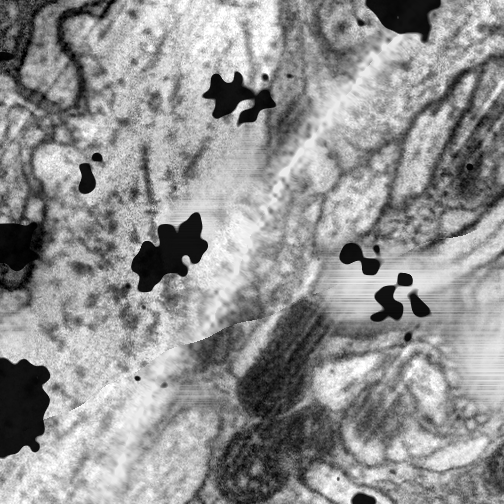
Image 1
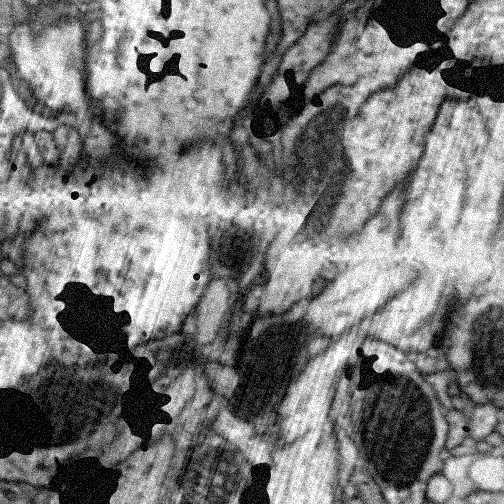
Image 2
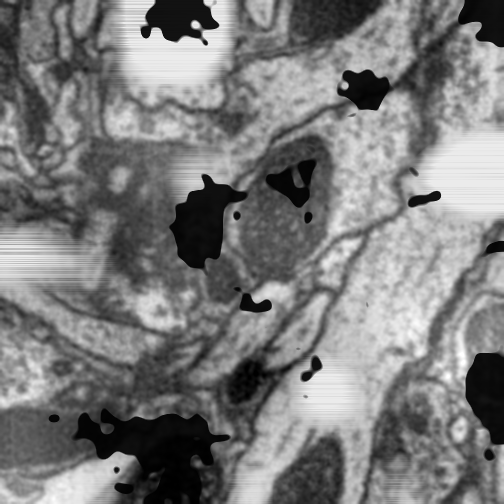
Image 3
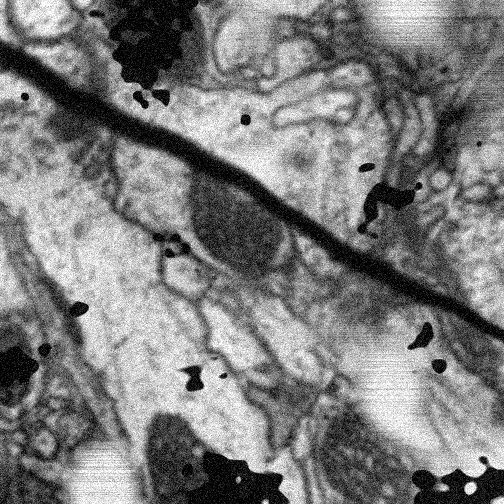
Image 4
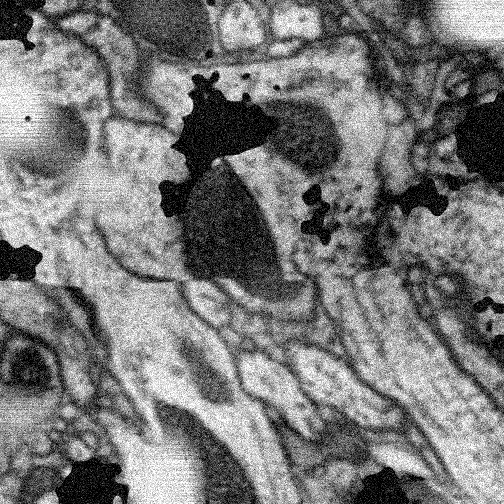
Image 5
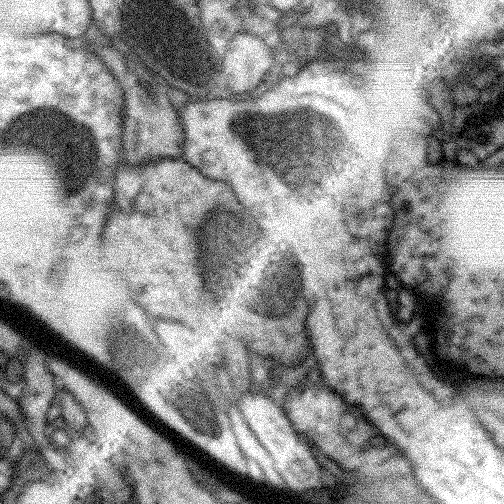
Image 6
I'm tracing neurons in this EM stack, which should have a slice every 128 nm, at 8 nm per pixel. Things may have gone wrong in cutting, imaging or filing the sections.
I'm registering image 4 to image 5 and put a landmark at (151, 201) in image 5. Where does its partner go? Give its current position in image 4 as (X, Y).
(176, 184)

